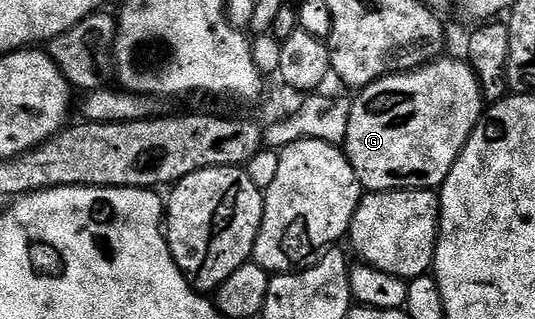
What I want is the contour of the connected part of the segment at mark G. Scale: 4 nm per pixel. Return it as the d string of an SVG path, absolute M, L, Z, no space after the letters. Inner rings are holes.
M440 58L417 70L404 70L401 74L388 73L381 73L357 93L360 95L352 98L349 126L342 145L348 155L348 163L356 171L357 183L368 192L439 188L444 185L444 177L456 163L457 156L468 143L468 137L480 123L480 116L486 109L480 82L467 61L460 59L459 62L456 58Z

